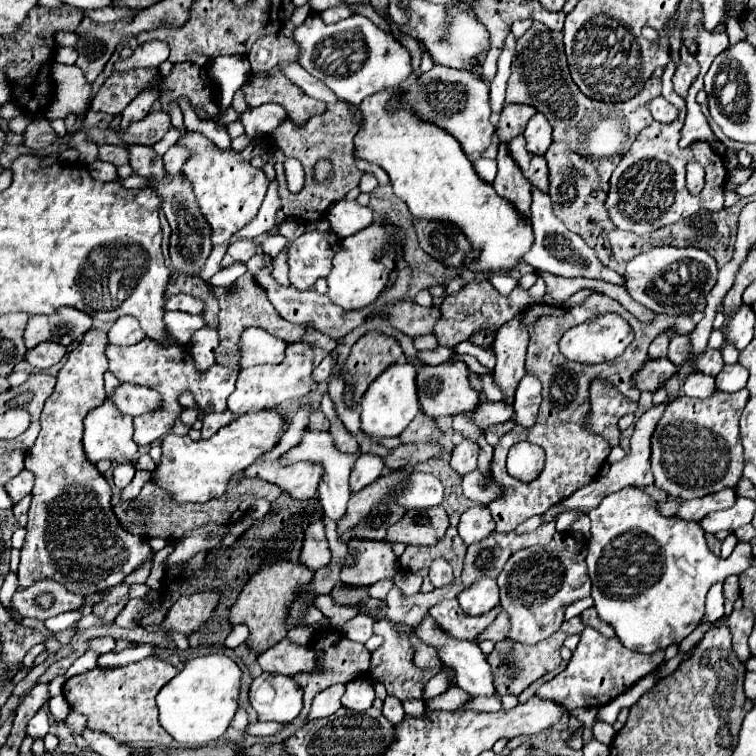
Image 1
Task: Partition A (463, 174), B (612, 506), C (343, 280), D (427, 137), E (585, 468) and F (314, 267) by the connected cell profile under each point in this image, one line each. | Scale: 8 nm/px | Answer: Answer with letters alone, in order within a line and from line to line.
A D
B
C
E
F

